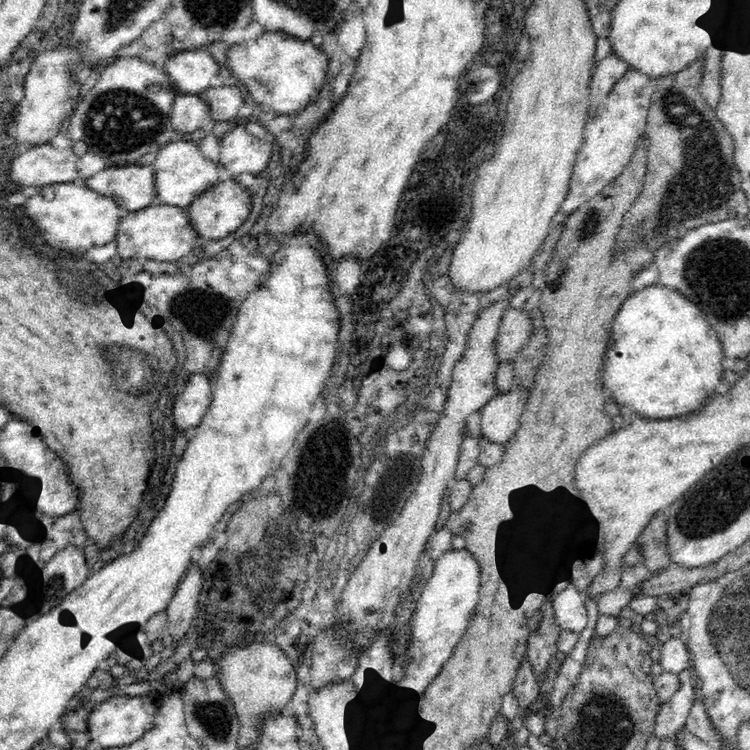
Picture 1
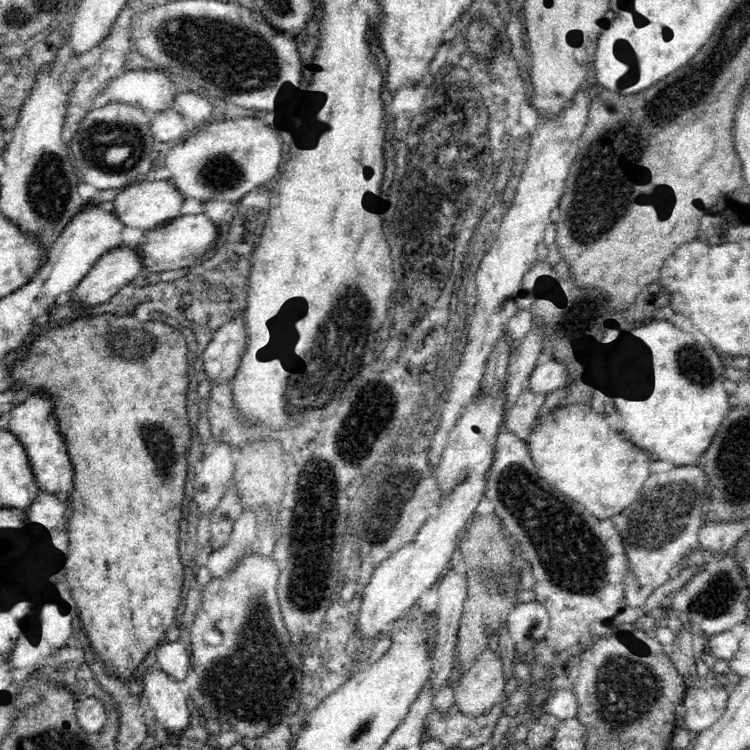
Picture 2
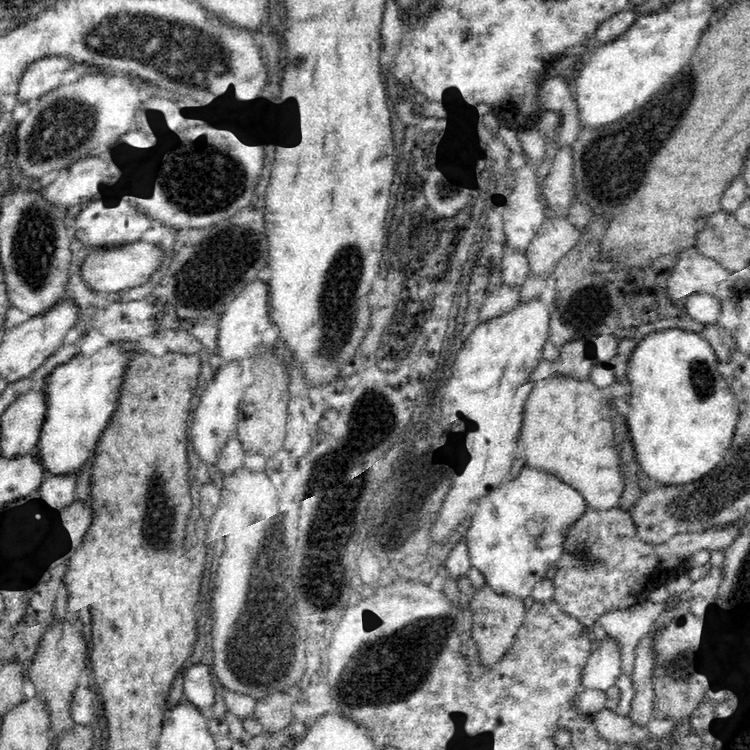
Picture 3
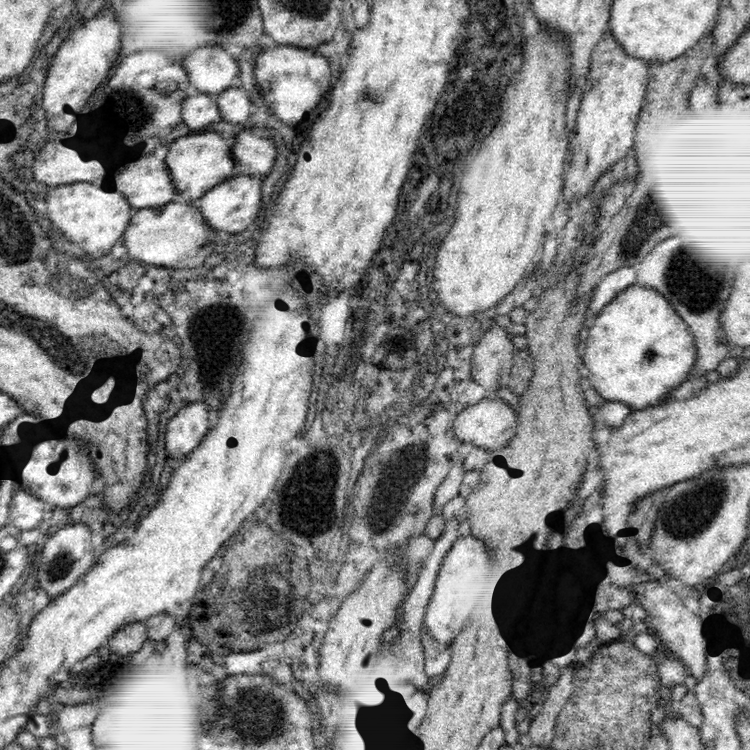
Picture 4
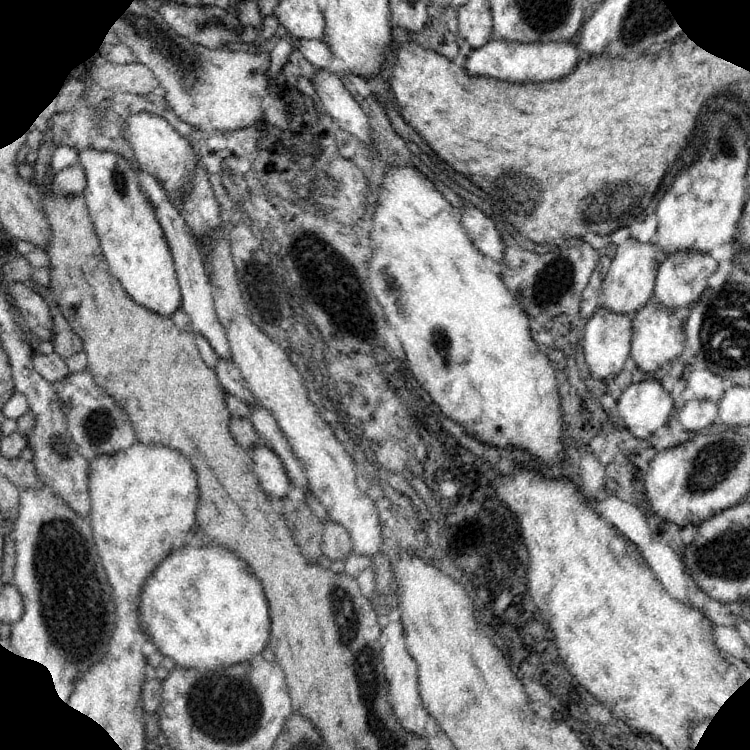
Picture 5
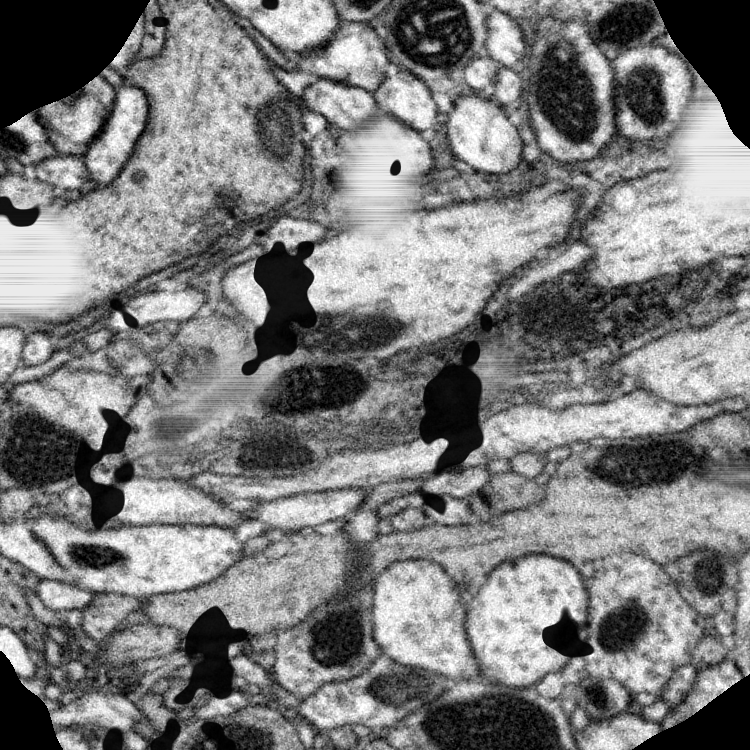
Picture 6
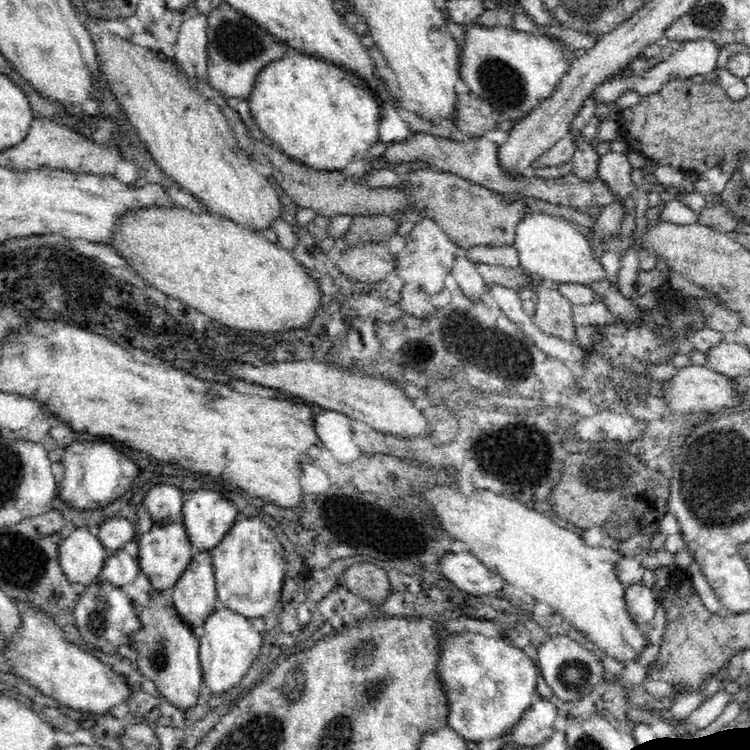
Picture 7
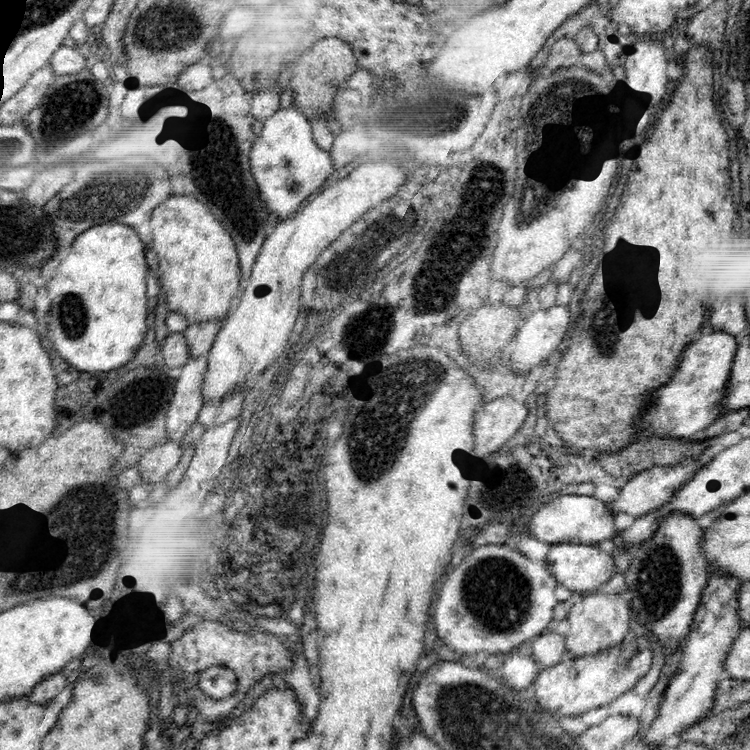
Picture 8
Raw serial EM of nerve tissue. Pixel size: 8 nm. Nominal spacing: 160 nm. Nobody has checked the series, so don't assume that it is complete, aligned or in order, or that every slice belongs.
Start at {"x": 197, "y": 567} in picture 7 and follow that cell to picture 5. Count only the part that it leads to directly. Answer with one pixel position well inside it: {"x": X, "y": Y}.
{"x": 681, "y": 279}

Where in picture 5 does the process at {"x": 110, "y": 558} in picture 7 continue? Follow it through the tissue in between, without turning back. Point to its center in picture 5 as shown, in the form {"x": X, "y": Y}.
{"x": 705, "y": 384}

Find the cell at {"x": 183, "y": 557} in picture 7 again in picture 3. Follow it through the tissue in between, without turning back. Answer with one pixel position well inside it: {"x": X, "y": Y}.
{"x": 107, "y": 223}

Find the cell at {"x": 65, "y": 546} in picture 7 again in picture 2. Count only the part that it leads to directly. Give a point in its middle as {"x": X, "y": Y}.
{"x": 142, "y": 89}

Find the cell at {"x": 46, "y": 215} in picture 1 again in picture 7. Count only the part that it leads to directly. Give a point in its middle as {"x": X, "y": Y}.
{"x": 228, "y": 646}

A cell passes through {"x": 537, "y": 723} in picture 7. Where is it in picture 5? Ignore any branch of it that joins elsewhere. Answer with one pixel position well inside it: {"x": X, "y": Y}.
{"x": 474, "y": 24}

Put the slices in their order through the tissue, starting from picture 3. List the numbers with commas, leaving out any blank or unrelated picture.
3, 8, 2, 6, 5, 1, 4, 7

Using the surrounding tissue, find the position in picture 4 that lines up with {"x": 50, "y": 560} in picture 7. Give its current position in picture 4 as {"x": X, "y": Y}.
{"x": 224, "y": 34}

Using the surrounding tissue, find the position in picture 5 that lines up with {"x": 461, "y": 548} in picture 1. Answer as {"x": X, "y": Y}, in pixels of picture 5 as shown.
{"x": 177, "y": 324}

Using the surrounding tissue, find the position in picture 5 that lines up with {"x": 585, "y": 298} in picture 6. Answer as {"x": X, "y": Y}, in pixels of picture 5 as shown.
{"x": 515, "y": 560}

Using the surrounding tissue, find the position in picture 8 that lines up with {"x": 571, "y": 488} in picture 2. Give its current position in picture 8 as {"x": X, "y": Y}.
{"x": 203, "y": 223}

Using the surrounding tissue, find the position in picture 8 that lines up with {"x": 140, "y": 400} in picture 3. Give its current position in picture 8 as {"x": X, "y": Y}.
{"x": 600, "y": 392}

